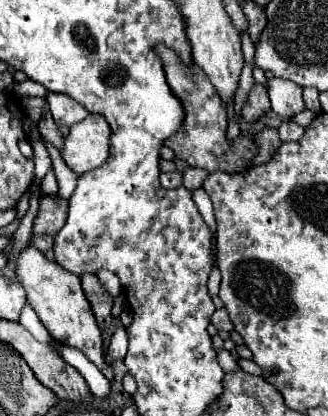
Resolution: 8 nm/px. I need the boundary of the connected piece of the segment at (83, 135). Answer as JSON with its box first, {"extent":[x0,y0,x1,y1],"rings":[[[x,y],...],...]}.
{"extent":[60,114,112,176],"rings":[[[90,114],[82,122],[78,122],[76,126],[70,128],[70,134],[64,138],[64,146],[60,150],[62,160],[78,176],[88,170],[94,170],[94,168],[102,166],[110,154],[110,136],[112,136],[112,130],[110,130],[108,122],[100,114]]]}

